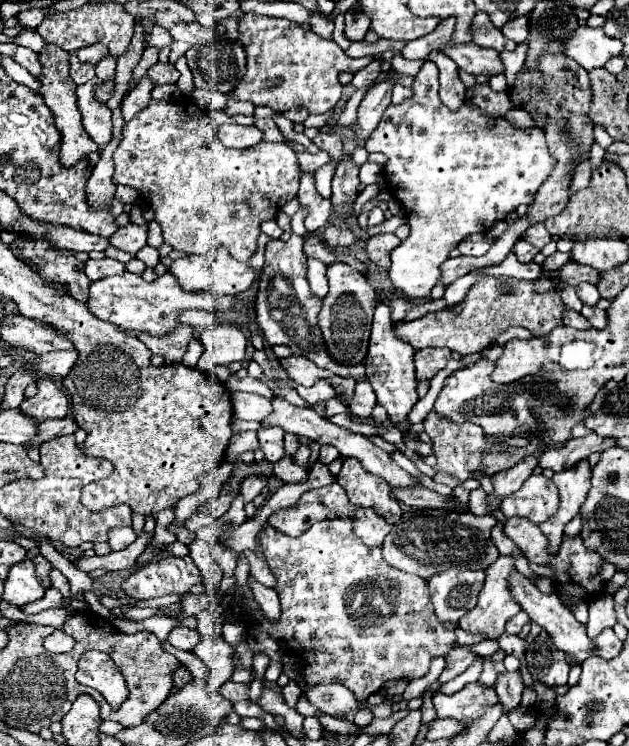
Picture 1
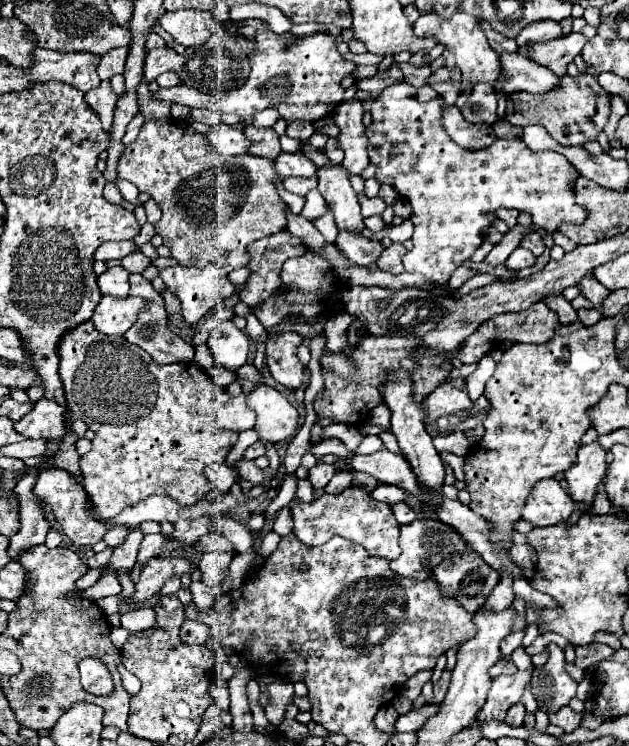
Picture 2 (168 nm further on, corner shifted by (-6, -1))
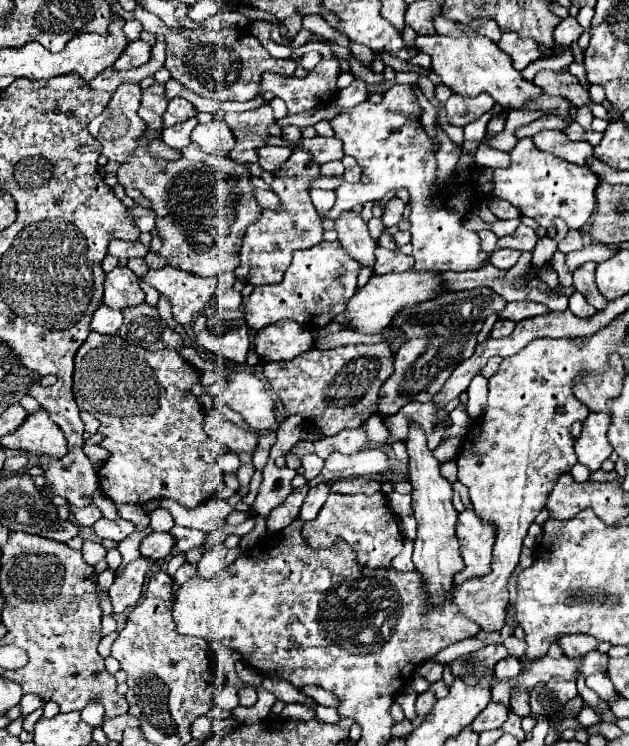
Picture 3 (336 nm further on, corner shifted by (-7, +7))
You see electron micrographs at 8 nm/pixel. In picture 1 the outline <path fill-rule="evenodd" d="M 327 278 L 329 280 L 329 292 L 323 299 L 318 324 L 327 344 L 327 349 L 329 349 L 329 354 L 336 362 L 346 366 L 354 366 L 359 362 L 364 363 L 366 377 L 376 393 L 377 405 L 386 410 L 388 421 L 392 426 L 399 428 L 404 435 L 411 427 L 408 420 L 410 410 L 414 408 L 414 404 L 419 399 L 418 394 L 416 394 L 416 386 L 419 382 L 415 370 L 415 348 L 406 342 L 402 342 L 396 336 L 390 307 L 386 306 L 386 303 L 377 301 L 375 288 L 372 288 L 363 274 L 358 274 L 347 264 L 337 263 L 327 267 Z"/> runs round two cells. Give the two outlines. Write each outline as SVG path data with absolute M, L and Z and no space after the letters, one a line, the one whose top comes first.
M337 263L327 267L327 278L329 292L323 299L318 324L332 358L346 366L354 366L366 357L374 309L378 303L377 292L363 274L358 274L347 264Z
M376 303L369 346L363 363L366 377L376 393L377 405L386 410L388 421L392 426L399 428L404 435L411 427L408 420L410 410L419 399L416 394L419 382L415 370L415 348L396 336L394 325L390 307L386 306L386 303Z

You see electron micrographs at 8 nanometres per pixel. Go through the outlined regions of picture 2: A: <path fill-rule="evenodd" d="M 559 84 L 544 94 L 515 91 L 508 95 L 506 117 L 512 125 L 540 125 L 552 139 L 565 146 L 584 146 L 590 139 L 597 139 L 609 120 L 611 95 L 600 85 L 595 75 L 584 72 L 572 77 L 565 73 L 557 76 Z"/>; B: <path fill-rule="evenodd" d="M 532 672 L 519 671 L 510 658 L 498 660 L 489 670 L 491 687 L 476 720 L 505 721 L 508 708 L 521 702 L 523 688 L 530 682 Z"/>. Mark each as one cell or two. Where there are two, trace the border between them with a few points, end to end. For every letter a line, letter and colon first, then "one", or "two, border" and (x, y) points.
A: one
B: two, border (518, 670), (512, 674), (502, 674), (491, 678)

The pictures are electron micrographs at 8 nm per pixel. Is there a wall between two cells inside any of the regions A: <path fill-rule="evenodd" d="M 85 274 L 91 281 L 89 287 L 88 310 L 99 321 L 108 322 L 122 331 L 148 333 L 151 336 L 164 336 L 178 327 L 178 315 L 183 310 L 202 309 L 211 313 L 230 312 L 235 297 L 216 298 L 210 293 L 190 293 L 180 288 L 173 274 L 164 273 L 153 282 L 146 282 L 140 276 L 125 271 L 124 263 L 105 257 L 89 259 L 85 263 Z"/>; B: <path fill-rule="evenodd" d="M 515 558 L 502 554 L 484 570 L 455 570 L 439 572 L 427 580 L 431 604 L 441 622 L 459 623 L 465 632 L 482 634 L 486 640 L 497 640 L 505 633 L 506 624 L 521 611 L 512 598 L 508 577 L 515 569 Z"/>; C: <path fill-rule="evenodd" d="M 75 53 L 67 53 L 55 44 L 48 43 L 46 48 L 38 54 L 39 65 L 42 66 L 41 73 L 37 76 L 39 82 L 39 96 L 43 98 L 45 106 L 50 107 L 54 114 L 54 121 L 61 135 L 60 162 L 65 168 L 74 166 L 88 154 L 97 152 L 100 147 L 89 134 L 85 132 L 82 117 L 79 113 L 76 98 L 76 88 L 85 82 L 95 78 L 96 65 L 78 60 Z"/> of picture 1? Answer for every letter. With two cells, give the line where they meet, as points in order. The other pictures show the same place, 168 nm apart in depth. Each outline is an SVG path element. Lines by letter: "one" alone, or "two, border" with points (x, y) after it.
A: two, border (124, 270), (119, 275), (101, 277), (91, 282)
B: two, border (485, 571), (484, 582), (478, 594), (476, 604), (459, 619), (459, 622)
C: two, border (70, 53), (67, 57), (69, 78), (77, 85)

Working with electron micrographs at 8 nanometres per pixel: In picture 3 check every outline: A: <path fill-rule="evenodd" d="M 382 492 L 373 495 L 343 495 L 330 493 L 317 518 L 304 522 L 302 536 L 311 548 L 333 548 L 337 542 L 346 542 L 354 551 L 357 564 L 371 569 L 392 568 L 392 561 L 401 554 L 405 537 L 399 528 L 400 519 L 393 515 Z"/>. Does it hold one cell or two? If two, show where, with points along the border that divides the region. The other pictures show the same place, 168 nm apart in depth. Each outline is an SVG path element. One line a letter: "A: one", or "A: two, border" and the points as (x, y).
A: one

